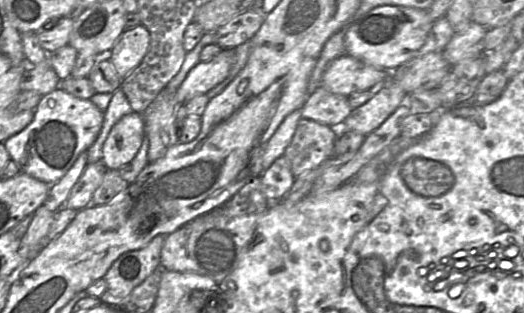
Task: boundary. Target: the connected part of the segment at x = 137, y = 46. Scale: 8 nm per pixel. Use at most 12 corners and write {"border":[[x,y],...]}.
{"border":[[125,29],[108,57],[123,80],[143,61],[150,33]]}

